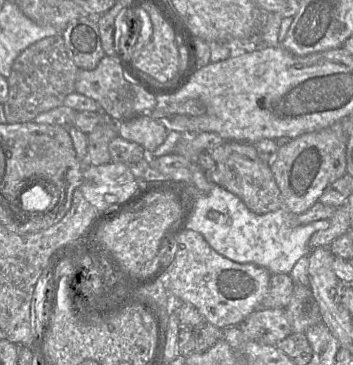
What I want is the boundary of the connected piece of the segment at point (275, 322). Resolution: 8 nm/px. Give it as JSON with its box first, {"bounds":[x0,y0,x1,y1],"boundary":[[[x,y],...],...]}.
{"bounds":[238,307,292,346],"boundary":[[[259,307],[238,327],[247,339],[271,346],[292,333],[285,309]]]}

